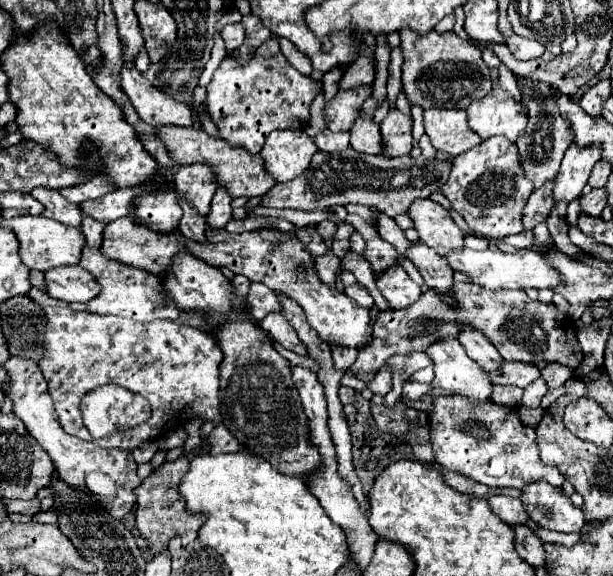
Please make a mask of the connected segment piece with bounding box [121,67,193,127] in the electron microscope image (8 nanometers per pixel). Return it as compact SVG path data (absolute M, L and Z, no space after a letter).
M135 67L121 71L121 87L145 123L153 127L193 127L193 111L189 105L155 89Z

